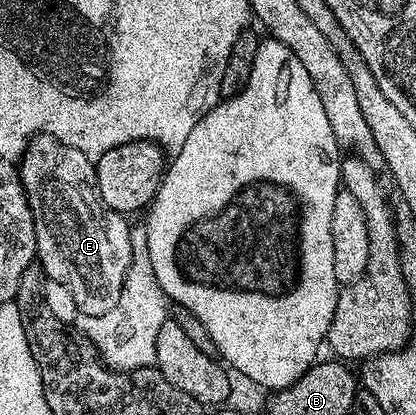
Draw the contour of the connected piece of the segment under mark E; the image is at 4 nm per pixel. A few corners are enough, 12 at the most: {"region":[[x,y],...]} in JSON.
{"region":[[49,133],[20,181],[47,280],[106,315],[132,264],[129,218],[93,158]]}

